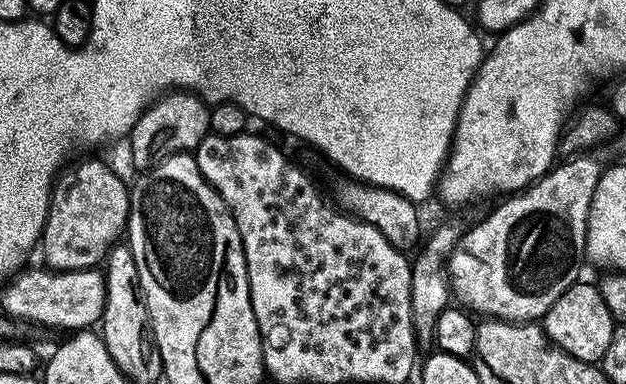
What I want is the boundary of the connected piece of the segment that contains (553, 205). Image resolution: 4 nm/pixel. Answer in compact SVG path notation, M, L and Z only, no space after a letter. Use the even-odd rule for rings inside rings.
M594 154L568 158L560 162L544 179L532 183L526 191L512 194L488 219L464 234L447 262L451 293L468 312L487 319L504 319L506 323L534 323L546 320L549 309L580 282L587 259L587 230L593 193L601 181L605 163Z

